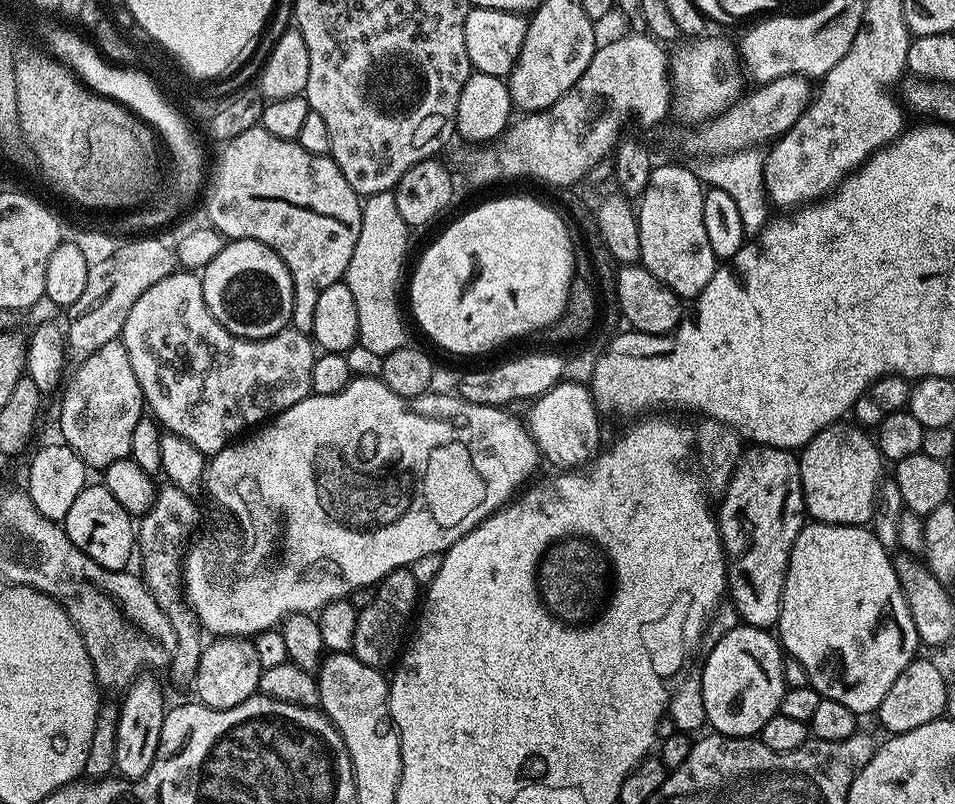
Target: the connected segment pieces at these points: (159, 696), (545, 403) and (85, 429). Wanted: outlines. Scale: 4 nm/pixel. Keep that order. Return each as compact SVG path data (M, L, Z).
M148 673L140 674L128 685L119 701L120 721L118 722L118 750L115 771L125 780L140 780L154 762L162 738L162 722L166 711L164 688Z
M561 382L551 388L544 396L538 396L531 401L532 408L526 415L529 427L532 429L533 437L540 444L543 457L552 464L557 464L560 470L580 470L591 465L601 451L600 445L600 420L598 410L594 405L592 393L587 387L580 384L568 384Z
M119 339L92 349L81 360L84 361L73 372L71 369L62 388L64 401L60 404L60 432L64 435L61 436L63 443L73 448L89 469L103 470L114 462L131 457L130 441L134 435L134 426L138 426L141 416L145 415L146 405L142 386L138 386L138 378L134 374L134 366L130 366L130 354L126 354L126 346Z

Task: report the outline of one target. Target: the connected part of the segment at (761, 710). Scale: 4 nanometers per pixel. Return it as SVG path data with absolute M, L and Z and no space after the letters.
M741 623L734 630L723 633L717 640L720 641L709 650L708 657L704 660L704 669L702 669L701 672L698 672L698 679L701 684L702 702L705 703L705 718L709 725L712 726L713 724L713 726L716 727L713 729L715 729L721 736L755 737L762 730L762 726L766 726L766 722L770 722L770 718L779 712L780 703L782 702L782 698L786 691L784 675L782 674L782 662L784 661L784 656L782 655L781 645L778 643L777 637L773 635L771 631L763 628L751 628L751 626L746 623Z

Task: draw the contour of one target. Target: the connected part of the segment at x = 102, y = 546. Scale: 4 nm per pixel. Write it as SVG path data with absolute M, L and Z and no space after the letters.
M89 483L74 498L74 506L70 506L70 514L62 522L64 532L78 546L78 550L86 553L98 566L109 568L115 572L123 572L133 563L134 553L138 548L138 528L134 517L118 503L118 498L110 494L103 483Z

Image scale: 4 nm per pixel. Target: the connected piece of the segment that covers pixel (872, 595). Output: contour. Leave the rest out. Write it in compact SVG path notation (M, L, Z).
M808 522L800 529L798 538L790 550L788 569L784 575L784 589L780 599L778 640L787 655L798 658L798 662L802 662L802 666L808 675L809 685L815 692L819 692L823 699L842 702L842 706L846 706L846 710L857 714L863 714L863 712L875 713L879 709L882 698L886 698L886 690L890 690L890 686L894 686L894 678L898 678L898 674L902 674L902 670L906 670L906 666L911 660L917 659L916 647L920 648L922 643L914 626L914 618L910 618L910 610L906 606L906 598L902 594L898 576L892 566L889 549L882 546L871 527L859 524Z

